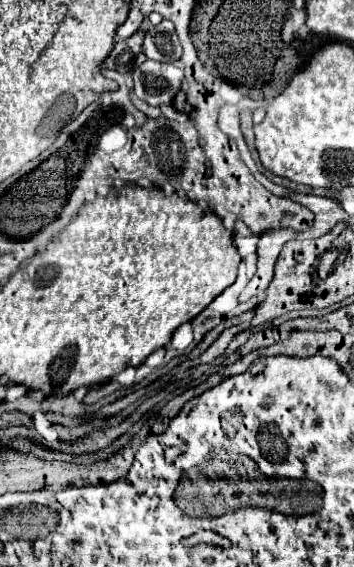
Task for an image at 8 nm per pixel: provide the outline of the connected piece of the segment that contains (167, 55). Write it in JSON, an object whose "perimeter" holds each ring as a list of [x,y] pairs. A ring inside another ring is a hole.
{"perimeter":[[[162,19],[162,23],[158,23],[146,31],[144,53],[148,59],[164,61],[164,63],[180,59],[182,47],[180,47],[180,41],[176,37],[172,21]]]}

